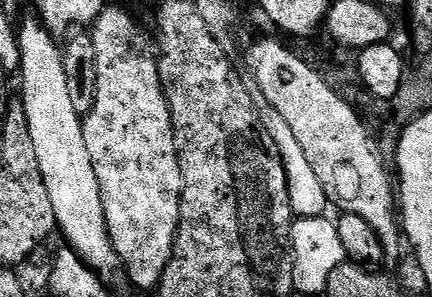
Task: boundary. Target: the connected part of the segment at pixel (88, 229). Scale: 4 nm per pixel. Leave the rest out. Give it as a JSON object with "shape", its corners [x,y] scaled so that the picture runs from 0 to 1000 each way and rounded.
{"shape":[[[72,54],[42,88],[46,148],[46,313],[42,330],[58,357],[63,414],[69,418],[69,471],[79,485],[79,515],[88,522],[88,566],[97,566],[97,606],[106,606],[106,646],[116,660],[116,687],[125,687],[125,727],[137,785],[148,785],[155,825],[208,906],[231,929],[259,923],[280,906],[278,865],[264,848],[264,822],[255,808],[255,781],[245,768],[245,714],[236,700],[236,646],[227,620],[227,589],[218,582],[218,539],[208,539],[208,512],[199,502],[199,458],[190,391],[171,377],[171,333],[148,276],[148,175],[141,145],[123,121],[90,57]]]}

